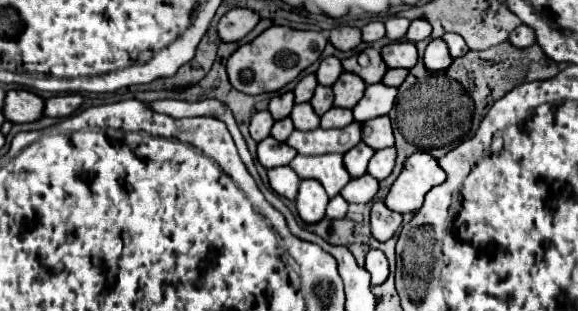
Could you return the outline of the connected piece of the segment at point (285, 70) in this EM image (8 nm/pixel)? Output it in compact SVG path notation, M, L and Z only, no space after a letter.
M271 26L263 34L259 34L253 42L241 46L229 60L227 60L227 74L239 92L245 94L263 94L263 92L277 92L295 80L305 68L309 68L327 44L327 36L323 32L305 32L305 30L291 30L287 26Z

